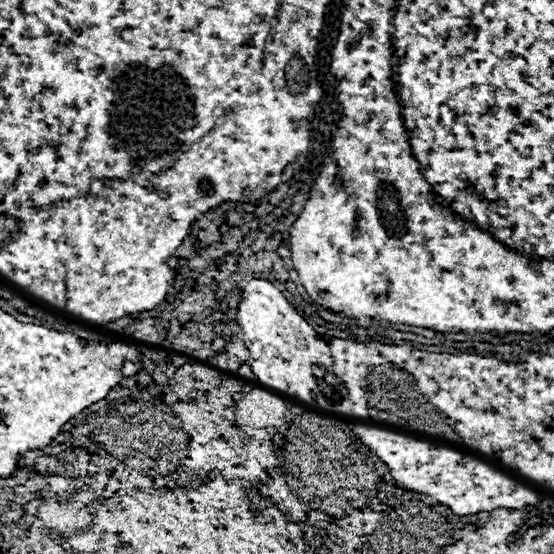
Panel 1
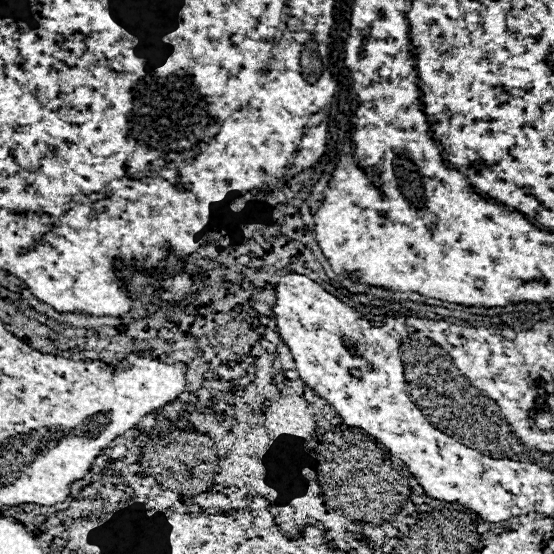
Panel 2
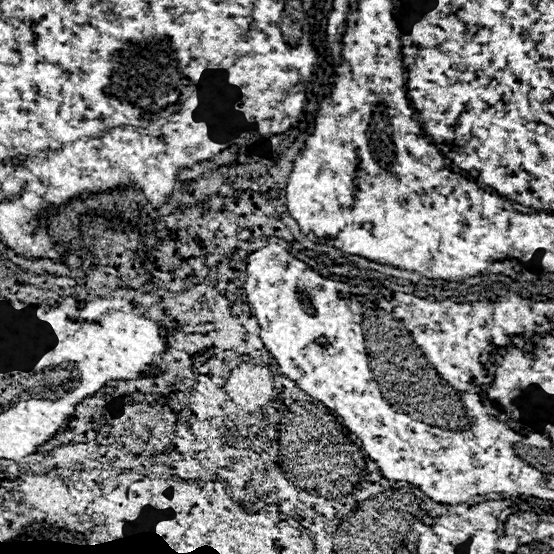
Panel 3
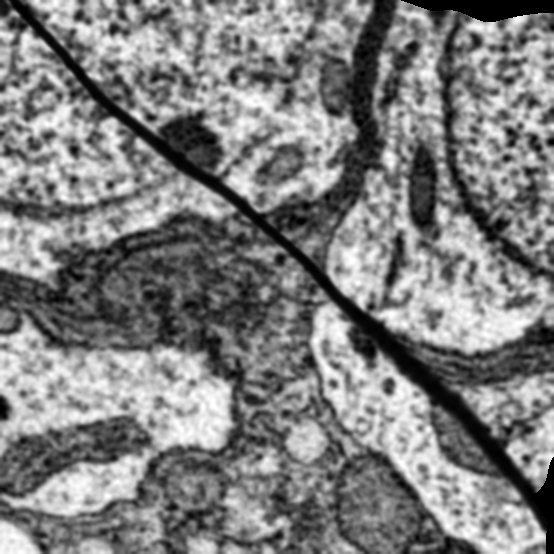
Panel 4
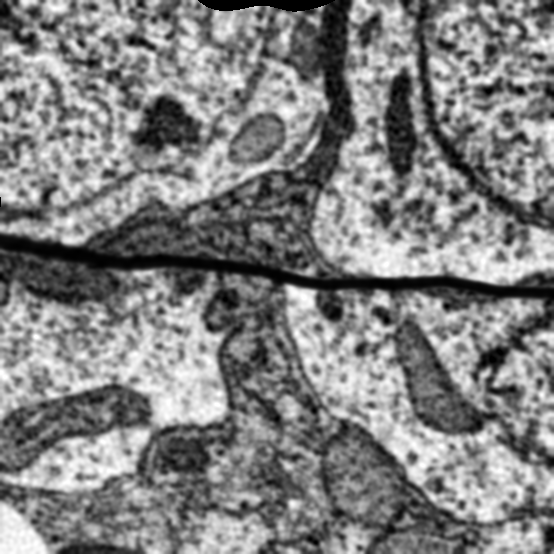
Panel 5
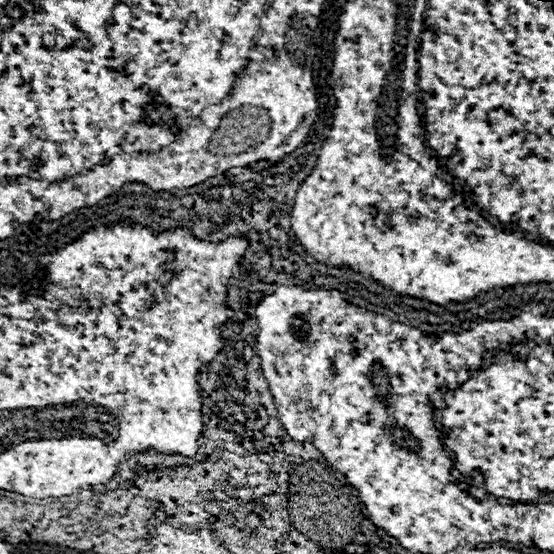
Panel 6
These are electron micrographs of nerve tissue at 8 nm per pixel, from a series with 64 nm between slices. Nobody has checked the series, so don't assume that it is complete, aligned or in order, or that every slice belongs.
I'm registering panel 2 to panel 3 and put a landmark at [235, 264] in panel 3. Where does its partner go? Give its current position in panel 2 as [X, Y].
[266, 298]

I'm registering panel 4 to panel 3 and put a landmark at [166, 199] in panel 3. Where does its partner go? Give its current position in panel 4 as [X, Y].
[226, 252]

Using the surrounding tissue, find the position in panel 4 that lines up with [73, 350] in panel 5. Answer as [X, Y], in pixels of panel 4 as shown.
[89, 382]

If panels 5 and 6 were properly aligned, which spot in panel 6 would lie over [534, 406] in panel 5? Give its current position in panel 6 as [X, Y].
[499, 443]

